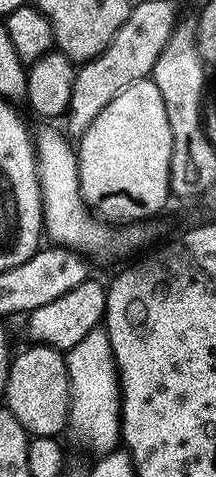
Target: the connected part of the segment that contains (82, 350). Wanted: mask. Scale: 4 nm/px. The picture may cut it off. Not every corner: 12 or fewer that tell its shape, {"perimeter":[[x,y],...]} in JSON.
{"perimeter":[[108,333],[67,352],[68,430],[96,453],[121,438]]}

